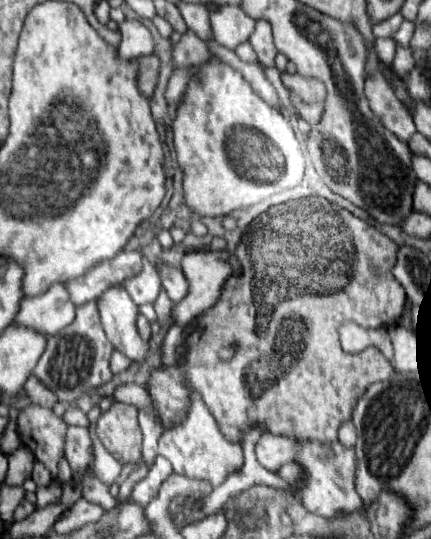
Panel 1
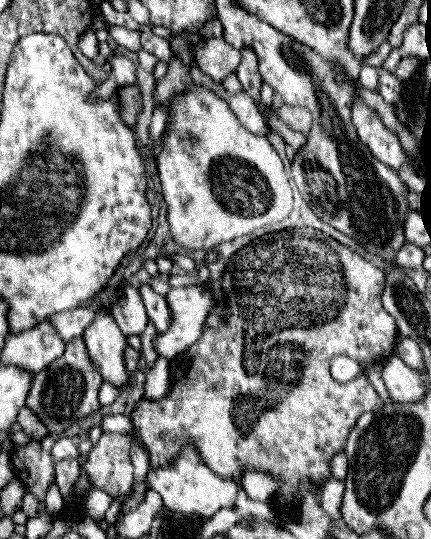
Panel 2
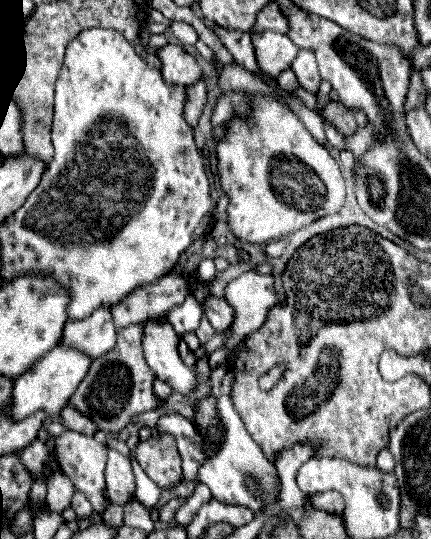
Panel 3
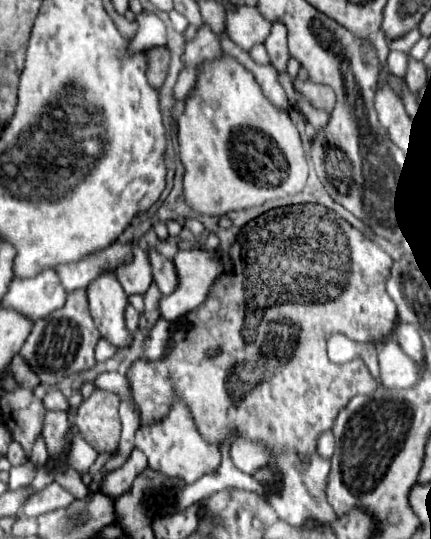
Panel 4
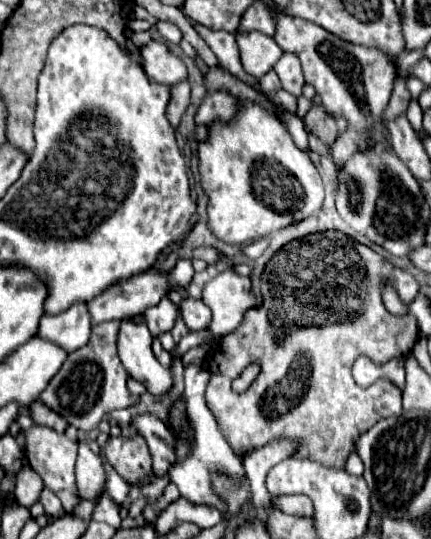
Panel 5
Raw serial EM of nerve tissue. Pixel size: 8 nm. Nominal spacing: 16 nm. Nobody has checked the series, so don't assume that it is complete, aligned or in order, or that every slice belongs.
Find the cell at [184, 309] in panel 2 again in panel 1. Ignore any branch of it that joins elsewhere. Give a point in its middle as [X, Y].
[206, 270]

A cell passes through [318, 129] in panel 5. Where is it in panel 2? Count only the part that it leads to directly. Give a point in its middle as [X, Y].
[299, 119]

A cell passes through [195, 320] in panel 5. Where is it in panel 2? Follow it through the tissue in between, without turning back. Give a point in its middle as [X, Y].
[157, 310]

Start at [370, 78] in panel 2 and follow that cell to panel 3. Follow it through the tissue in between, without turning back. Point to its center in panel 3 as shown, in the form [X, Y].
[430, 78]

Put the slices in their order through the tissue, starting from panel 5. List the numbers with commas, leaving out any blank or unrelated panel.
5, 3, 1, 4, 2

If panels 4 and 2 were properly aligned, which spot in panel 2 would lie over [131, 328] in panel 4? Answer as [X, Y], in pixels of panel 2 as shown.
[132, 370]

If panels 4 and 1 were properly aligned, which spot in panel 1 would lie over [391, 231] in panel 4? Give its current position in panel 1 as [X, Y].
[393, 215]

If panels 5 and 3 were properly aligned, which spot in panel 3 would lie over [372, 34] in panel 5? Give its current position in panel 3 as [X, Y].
[387, 29]

